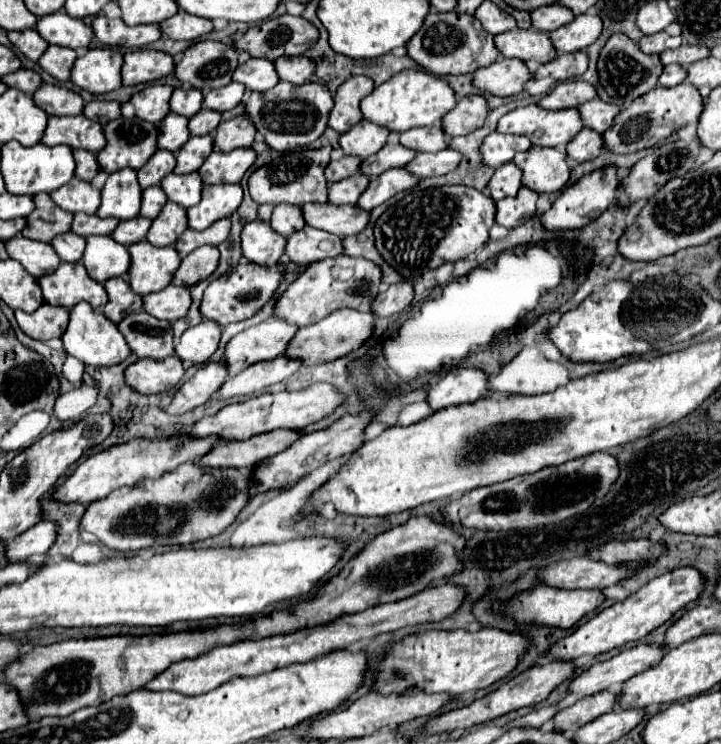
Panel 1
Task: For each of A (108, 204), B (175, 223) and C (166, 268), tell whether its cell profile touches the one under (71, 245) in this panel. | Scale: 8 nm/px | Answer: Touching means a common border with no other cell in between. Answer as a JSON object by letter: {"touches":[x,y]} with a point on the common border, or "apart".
{"A":"apart","B":"apart","C":"apart"}

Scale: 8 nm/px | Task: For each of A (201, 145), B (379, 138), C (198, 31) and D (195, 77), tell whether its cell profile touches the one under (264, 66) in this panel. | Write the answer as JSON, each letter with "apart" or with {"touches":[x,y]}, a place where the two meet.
{"A":"apart","B":"apart","C":"apart","D":{"touches":[234,72]}}

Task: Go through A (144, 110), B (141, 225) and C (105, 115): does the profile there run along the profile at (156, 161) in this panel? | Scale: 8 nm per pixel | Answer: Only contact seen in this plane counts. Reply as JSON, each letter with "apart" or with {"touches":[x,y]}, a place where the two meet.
{"A":"apart","B":"apart","C":"apart"}

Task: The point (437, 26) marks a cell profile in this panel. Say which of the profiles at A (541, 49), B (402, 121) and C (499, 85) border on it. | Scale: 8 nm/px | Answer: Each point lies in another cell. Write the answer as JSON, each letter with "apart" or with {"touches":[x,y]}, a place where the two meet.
{"A":{"touches":[497,46]},"B":{"touches":[431,72]},"C":{"touches":[488,65]}}

